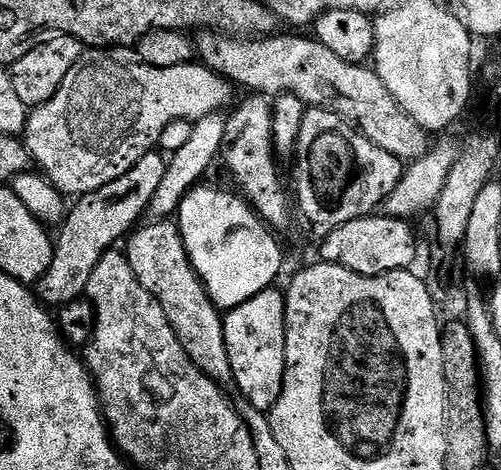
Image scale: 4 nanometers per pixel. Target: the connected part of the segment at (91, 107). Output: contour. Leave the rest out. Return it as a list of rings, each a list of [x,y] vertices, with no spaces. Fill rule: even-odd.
[[[92,48],[83,51],[81,58],[76,62],[76,66],[72,66],[72,70],[68,70],[60,90],[56,90],[54,97],[48,102],[37,105],[29,113],[24,133],[24,143],[30,152],[31,161],[41,169],[46,179],[67,197],[77,198],[88,194],[92,190],[100,190],[100,186],[108,186],[108,182],[120,178],[120,174],[128,174],[128,170],[132,170],[132,166],[136,166],[136,162],[140,162],[140,158],[144,158],[144,154],[155,151],[156,145],[161,141],[164,130],[168,126],[172,126],[178,120],[195,122],[206,115],[212,115],[222,110],[222,107],[230,100],[230,88],[232,89],[231,81],[227,80],[225,76],[218,75],[201,62],[168,66],[167,68],[153,68],[143,64],[134,48]]]

